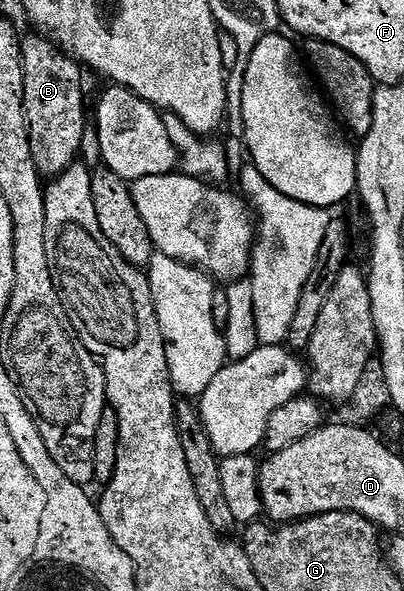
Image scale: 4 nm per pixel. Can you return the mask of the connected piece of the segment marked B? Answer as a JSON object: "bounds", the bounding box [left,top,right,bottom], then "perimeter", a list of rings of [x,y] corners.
{"bounds":[21,33,88,177],"perimeter":[[[33,33],[21,40],[22,72],[24,73],[24,97],[26,128],[30,134],[32,161],[43,177],[64,173],[79,158],[84,129],[88,124],[88,107],[82,96],[83,68],[70,58],[56,43],[42,33]]]}

